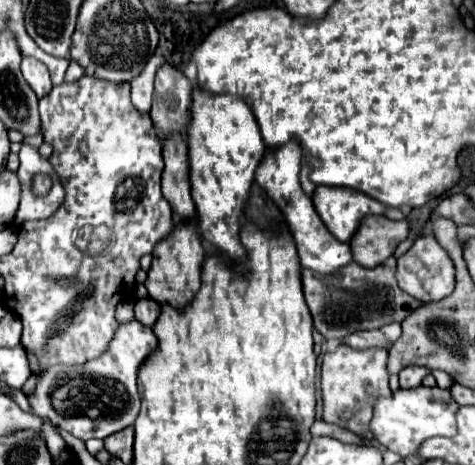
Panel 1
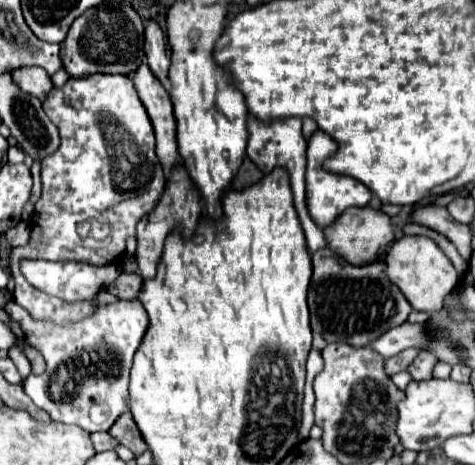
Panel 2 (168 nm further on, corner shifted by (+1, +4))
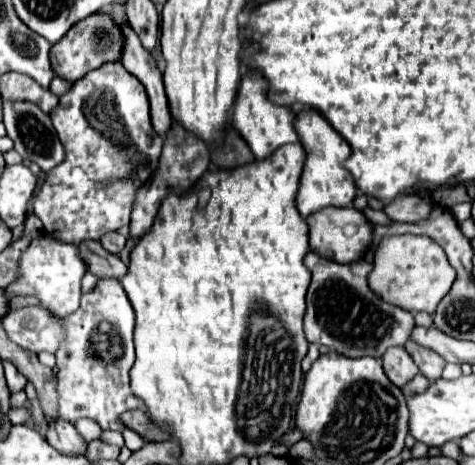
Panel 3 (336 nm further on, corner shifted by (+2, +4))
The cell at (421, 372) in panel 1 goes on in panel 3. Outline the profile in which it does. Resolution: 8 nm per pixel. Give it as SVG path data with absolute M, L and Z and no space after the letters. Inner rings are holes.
M409 339L409 341L405 343L405 349L407 349L407 353L413 357L415 365L419 367L419 371L421 371L427 379L435 381L435 379L441 377L441 371L443 371L443 367L445 367L447 361L445 361L439 353L435 353L433 349L421 347L421 345L415 343L413 339Z

